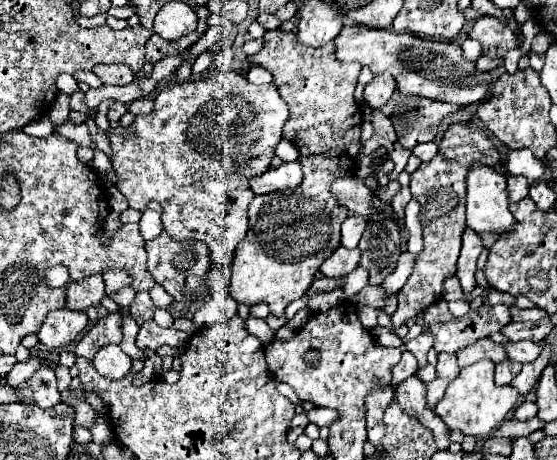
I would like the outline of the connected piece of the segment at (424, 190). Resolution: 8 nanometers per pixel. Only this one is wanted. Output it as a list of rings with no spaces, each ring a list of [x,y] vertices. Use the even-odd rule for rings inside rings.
[[[455,123],[451,125],[441,143],[439,153],[411,173],[411,195],[421,203],[419,223],[423,225],[423,243],[425,249],[415,257],[413,273],[401,291],[397,291],[397,311],[391,315],[393,327],[403,327],[407,319],[423,313],[429,305],[441,299],[443,283],[447,277],[455,275],[457,257],[461,249],[461,233],[465,225],[465,177],[473,161],[493,159],[493,165],[501,159],[495,143],[473,123]]]

